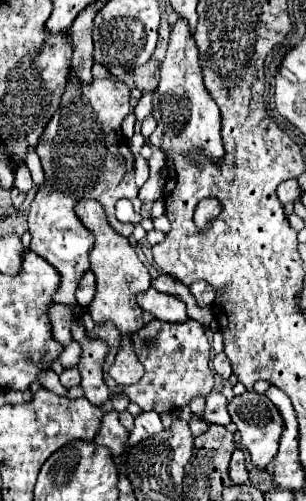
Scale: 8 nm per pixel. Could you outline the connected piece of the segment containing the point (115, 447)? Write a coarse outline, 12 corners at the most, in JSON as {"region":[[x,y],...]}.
{"region":[[116,412],[104,414],[94,444],[122,456],[128,430]]}

